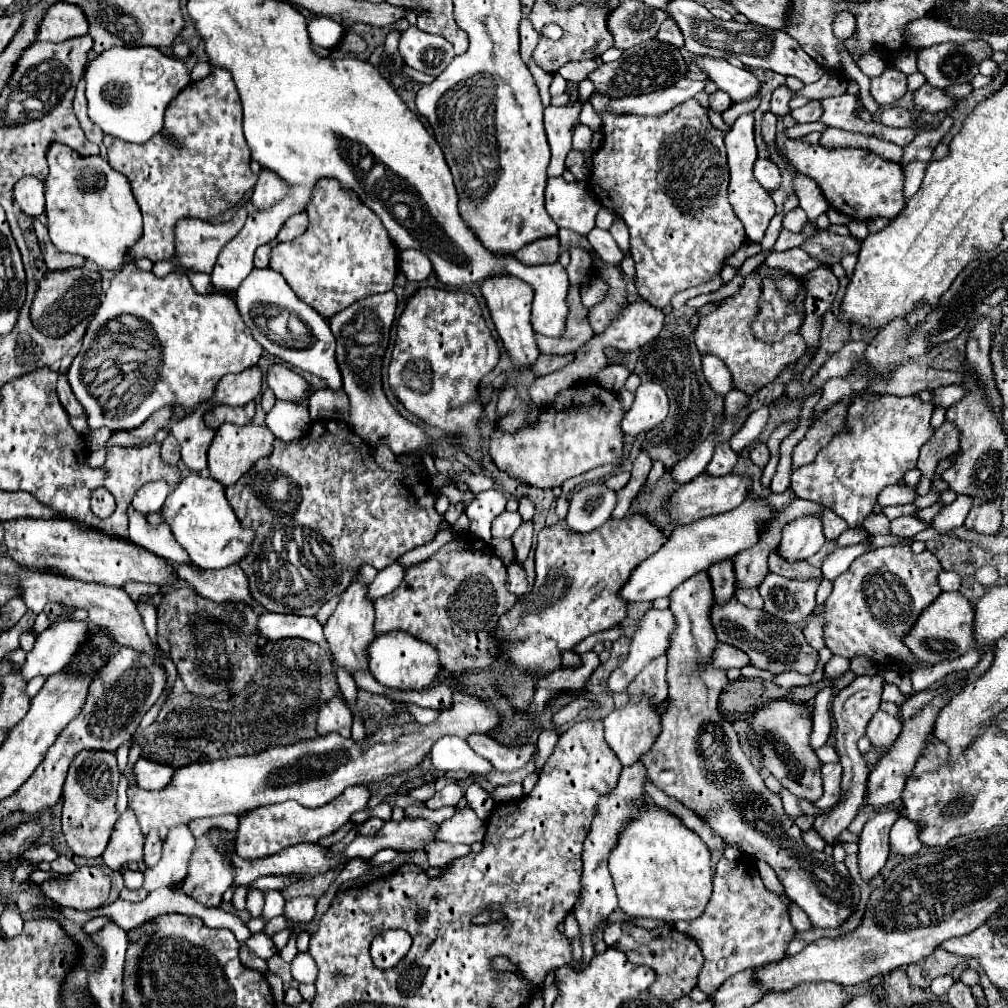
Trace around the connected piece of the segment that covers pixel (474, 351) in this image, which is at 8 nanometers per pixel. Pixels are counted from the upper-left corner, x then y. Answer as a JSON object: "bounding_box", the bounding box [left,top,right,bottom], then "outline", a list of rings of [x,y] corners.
{"bounding_box":[388,288,500,460],"outline":[[[420,288],[406,304],[396,332],[396,344],[390,358],[388,382],[394,396],[402,402],[402,406],[418,416],[422,422],[442,428],[446,432],[462,432],[464,452],[476,460],[480,458],[482,436],[476,428],[476,420],[482,416],[482,404],[478,400],[478,384],[480,380],[498,364],[500,346],[494,340],[488,324],[482,318],[480,304],[472,292],[466,290],[444,290],[444,288]]]}

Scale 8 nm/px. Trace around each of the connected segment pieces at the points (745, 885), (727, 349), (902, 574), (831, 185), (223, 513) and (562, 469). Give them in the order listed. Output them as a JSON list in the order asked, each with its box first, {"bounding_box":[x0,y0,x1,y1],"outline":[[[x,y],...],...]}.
[{"bounding_box":[674,858,794,994],"outline":[[[722,858],[716,866],[712,884],[712,896],[700,918],[674,924],[678,932],[688,934],[702,950],[704,966],[698,974],[698,988],[706,994],[714,994],[724,980],[746,968],[776,962],[782,954],[786,954],[786,944],[794,936],[788,914],[790,900],[766,890],[756,864],[742,858],[734,862]]]},{"bounding_box":[694,272,806,394],"outline":[[[752,272],[746,276],[744,286],[736,296],[726,298],[714,314],[700,318],[700,324],[694,332],[696,348],[700,352],[720,356],[734,376],[734,386],[746,390],[746,394],[754,394],[758,388],[770,384],[788,364],[798,362],[806,354],[806,342],[802,340],[800,334],[786,336],[782,342],[774,344],[766,344],[754,338],[754,334],[750,332],[750,320],[756,314],[760,294],[762,294],[762,278],[758,278],[758,274]]]},{"bounding_box":[822,544,942,670],"outline":[[[908,544],[876,548],[858,556],[852,566],[834,580],[834,590],[822,604],[826,648],[844,658],[866,654],[882,666],[890,662],[902,664],[908,670],[922,666],[910,650],[906,650],[902,638],[910,626],[914,626],[918,612],[942,592],[936,584],[940,570],[940,562],[932,552],[924,550],[914,554]]]},{"bounding_box":[782,140,906,220],"outline":[[[798,140],[790,142],[790,146],[786,142],[782,152],[786,152],[786,158],[798,172],[816,180],[830,206],[846,216],[862,220],[884,216],[892,220],[906,206],[902,198],[902,184],[904,184],[902,166],[884,160],[878,154],[872,154],[862,148],[822,148],[820,144],[808,146]]]},{"bounding_box":[146,472,254,570],"outline":[[[196,472],[180,480],[180,484],[168,494],[164,506],[154,514],[146,514],[146,520],[150,526],[166,522],[174,540],[186,550],[188,558],[196,566],[208,570],[220,570],[236,564],[250,552],[254,540],[254,532],[240,526],[232,506],[224,496],[224,486],[218,480],[200,476]]]},{"bounding_box":[488,382,624,490],"outline":[[[580,382],[574,386],[564,388],[552,404],[548,404],[538,420],[534,424],[524,424],[516,432],[502,432],[498,426],[494,428],[490,436],[490,448],[488,454],[498,470],[508,472],[512,478],[526,486],[534,486],[540,490],[552,490],[562,486],[564,480],[572,476],[580,476],[596,466],[604,464],[620,464],[622,458],[622,446],[624,446],[624,432],[620,428],[620,422],[624,418],[622,404],[618,400],[618,394],[608,392],[606,388],[598,386],[596,382]]]}]

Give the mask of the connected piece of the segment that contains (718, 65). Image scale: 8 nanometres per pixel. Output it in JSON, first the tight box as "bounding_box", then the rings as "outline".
{"bounding_box":[690,56,760,102],"outline":[[[692,56],[690,62],[694,66],[700,66],[718,88],[730,94],[734,102],[742,102],[760,92],[758,78],[746,68],[732,66],[728,60],[712,56]]]}

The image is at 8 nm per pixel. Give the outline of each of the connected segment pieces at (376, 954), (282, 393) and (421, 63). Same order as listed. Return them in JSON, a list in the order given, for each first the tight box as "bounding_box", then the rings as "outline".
[{"bounding_box":[372,930,412,968],"outline":[[[384,930],[372,940],[372,962],[378,968],[396,966],[410,950],[412,936],[406,930]]]},{"bounding_box":[266,364,308,402],"outline":[[[274,364],[268,368],[266,384],[276,394],[278,400],[288,400],[288,402],[302,402],[308,390],[308,382],[298,372],[282,364]]]},{"bounding_box":[398,26,454,76],"outline":[[[416,26],[402,32],[398,50],[410,68],[430,76],[438,76],[454,58],[450,42],[446,42],[442,36],[422,32]]]}]

